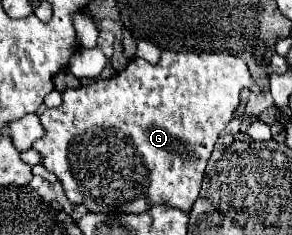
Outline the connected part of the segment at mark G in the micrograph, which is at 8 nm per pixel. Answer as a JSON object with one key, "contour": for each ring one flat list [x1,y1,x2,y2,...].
{"contour":[[164,50,160,56,158,64,150,64,142,58,132,58,128,66,118,72,116,76,108,80,96,80,88,86,80,88,68,88,62,92,62,104,58,108,48,108,44,114,40,114,40,122,46,128,46,136,38,142,34,142,34,150,42,154,42,164,58,176,58,180,64,186,64,192,72,204,82,204,90,212,102,212,102,214,120,214,120,212,144,212,152,204,170,204,174,208,180,208,184,212,190,212,194,200,198,198,202,176,206,162,214,150,214,144,220,136,220,132,226,128,226,124,232,120,234,110,240,102,240,90,242,88,252,88,254,82,250,78,248,66,242,58,230,56,226,52,214,52,214,54,192,54,192,52,174,52,174,50]]}

